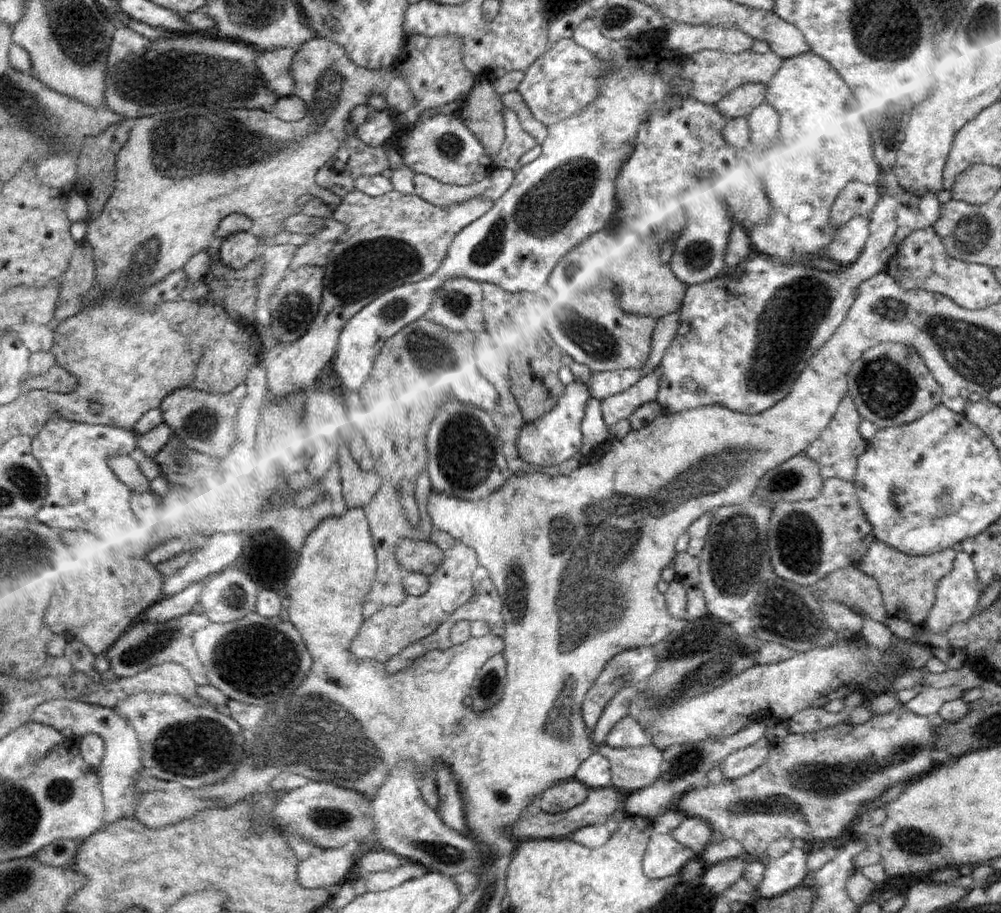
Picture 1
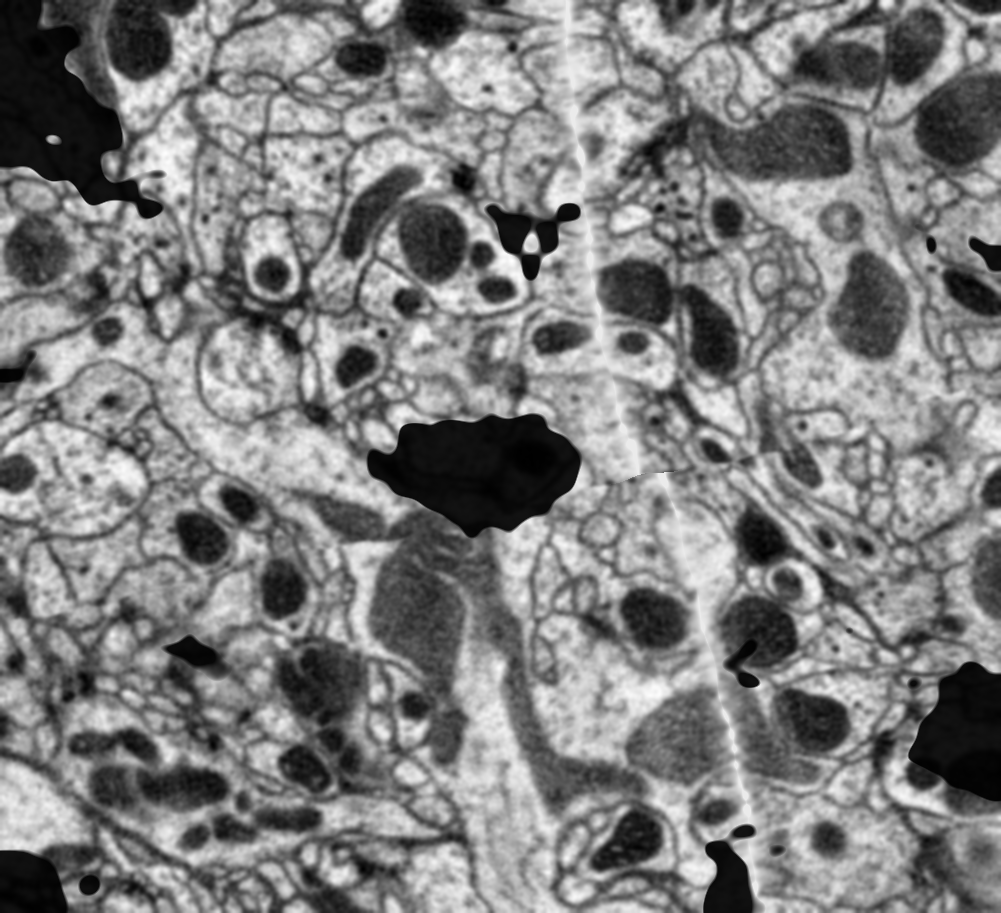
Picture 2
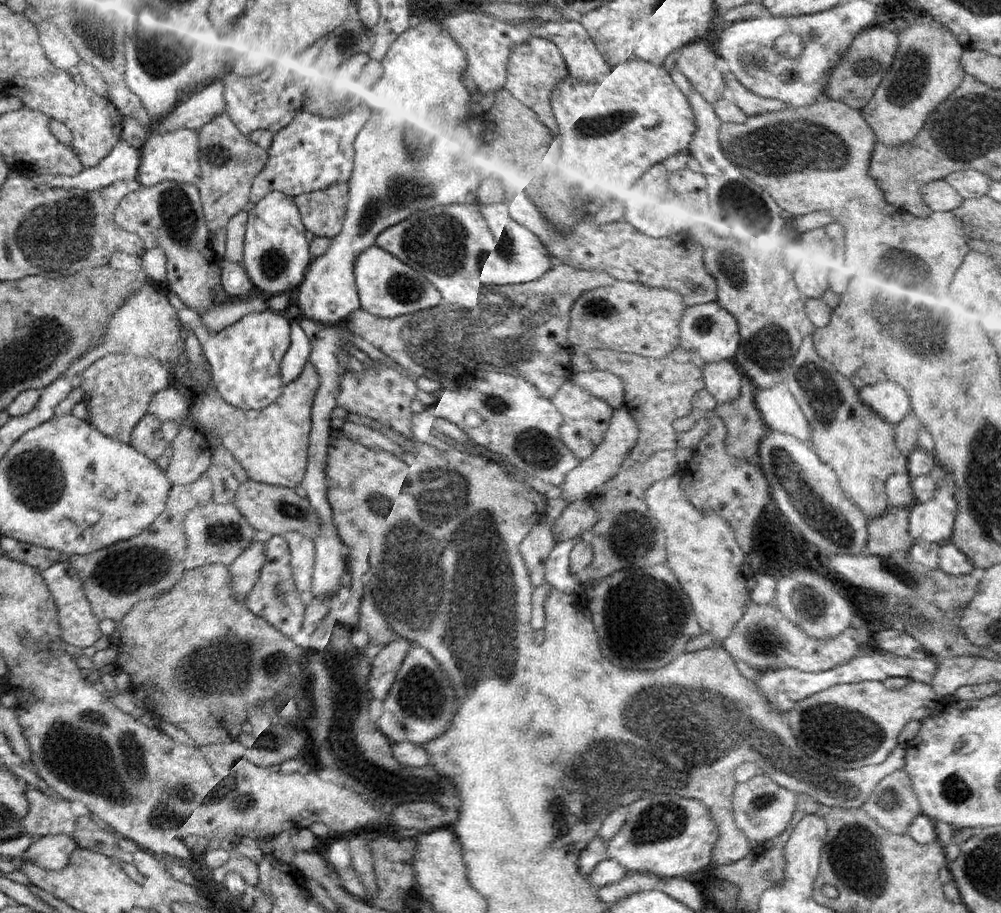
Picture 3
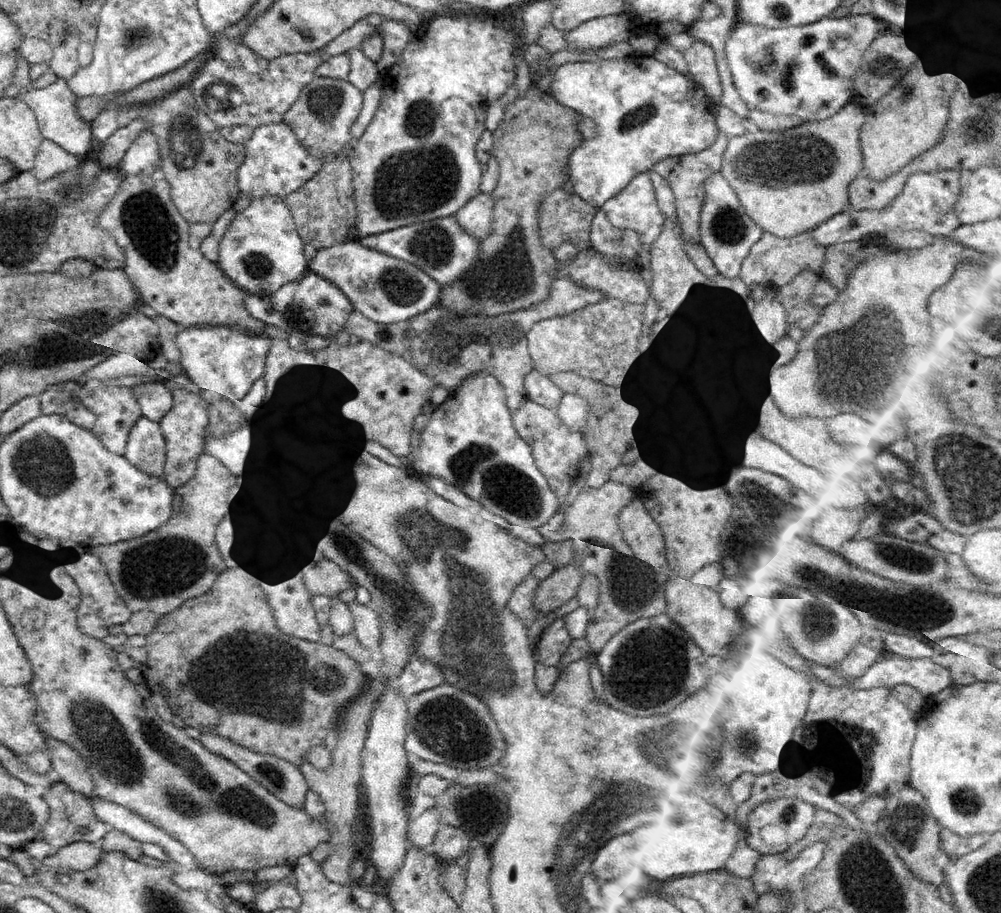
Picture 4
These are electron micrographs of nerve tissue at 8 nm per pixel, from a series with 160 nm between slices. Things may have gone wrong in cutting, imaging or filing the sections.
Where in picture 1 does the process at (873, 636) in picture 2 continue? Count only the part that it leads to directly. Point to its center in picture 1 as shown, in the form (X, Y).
(170, 607)

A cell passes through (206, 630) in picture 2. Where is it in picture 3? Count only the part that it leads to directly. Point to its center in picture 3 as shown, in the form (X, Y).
(246, 569)

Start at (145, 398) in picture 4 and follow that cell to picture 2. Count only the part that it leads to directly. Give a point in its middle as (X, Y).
(169, 460)

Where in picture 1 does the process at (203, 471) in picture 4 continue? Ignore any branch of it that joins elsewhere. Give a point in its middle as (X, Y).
(907, 585)

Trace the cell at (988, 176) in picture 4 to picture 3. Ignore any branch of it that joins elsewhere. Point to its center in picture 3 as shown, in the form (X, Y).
(971, 184)

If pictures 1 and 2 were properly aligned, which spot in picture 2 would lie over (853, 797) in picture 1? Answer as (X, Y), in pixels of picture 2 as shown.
(153, 814)

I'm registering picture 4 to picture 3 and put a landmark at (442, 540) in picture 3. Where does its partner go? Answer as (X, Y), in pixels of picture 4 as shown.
(434, 585)

